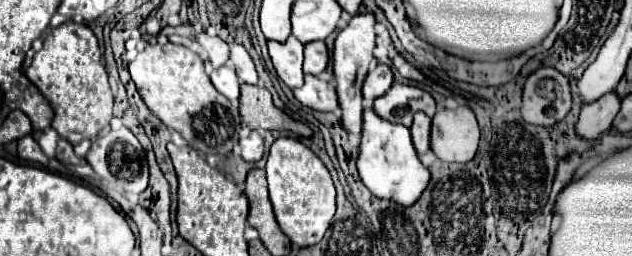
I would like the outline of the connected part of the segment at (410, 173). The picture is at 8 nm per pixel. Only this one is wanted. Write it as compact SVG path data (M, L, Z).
M371 108L363 112L363 138L361 138L357 168L363 184L369 188L373 196L391 200L403 208L413 206L417 198L421 198L421 192L427 188L431 180L429 170L421 164L411 144L409 128L379 118Z

